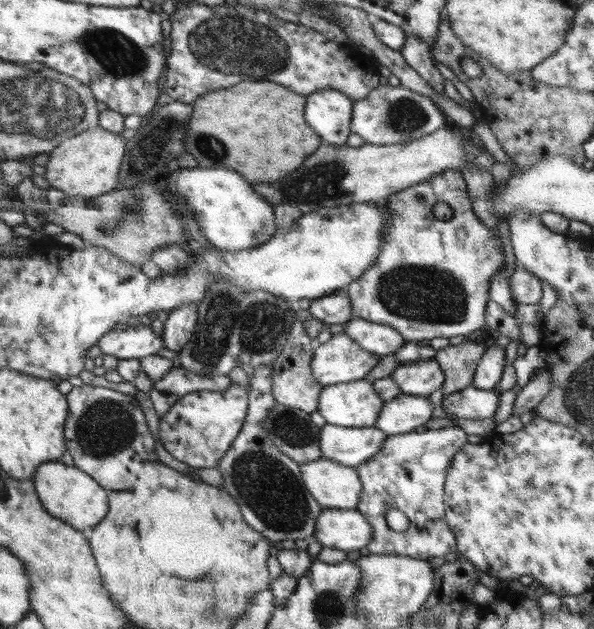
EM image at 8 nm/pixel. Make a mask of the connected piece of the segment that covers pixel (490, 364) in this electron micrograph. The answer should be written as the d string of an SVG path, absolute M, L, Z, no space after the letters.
M496 344L490 346L477 364L472 385L479 389L493 389L503 375L505 364L505 348L499 348Z

